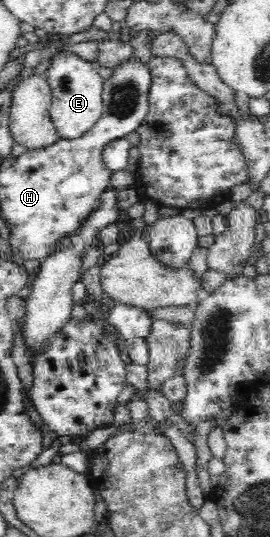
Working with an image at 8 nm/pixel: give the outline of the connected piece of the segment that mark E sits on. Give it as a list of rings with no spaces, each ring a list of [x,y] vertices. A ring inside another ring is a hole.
[[[71,52],[60,53],[52,59],[46,74],[52,89],[49,119],[53,122],[54,137],[59,142],[68,142],[88,134],[89,130],[99,121],[104,109],[103,78],[99,76],[92,62],[81,59]]]

